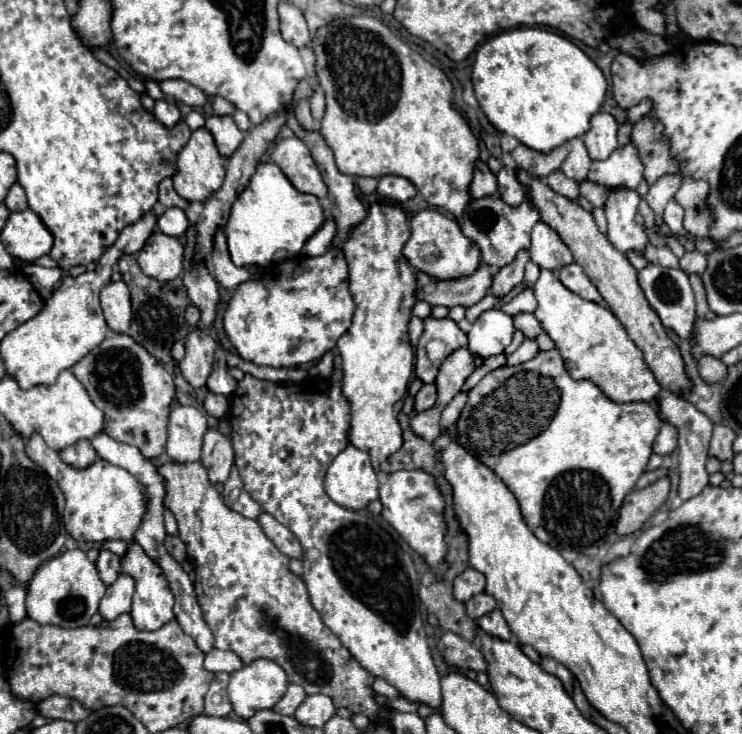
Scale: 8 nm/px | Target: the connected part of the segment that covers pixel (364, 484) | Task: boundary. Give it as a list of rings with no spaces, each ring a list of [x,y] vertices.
[[[348,445],[330,463],[324,477],[324,489],[334,503],[346,509],[366,509],[370,501],[378,499],[378,477],[370,457],[354,445]]]

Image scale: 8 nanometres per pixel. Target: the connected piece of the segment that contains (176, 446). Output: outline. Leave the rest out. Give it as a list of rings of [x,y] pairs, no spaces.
[[[176,405],[170,411],[166,453],[174,463],[200,461],[204,435],[208,431],[206,415],[196,407]]]

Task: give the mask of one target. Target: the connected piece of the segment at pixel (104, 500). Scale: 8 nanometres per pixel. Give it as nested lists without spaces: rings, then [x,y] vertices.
[[[32,433],[32,437],[26,439],[24,451],[60,485],[62,493],[66,495],[64,525],[66,531],[76,541],[94,541],[94,543],[102,543],[106,539],[132,541],[134,531],[140,525],[140,519],[146,509],[146,497],[142,493],[140,483],[126,469],[116,467],[104,459],[96,459],[86,469],[76,469],[64,463],[58,451],[50,449],[38,433]]]

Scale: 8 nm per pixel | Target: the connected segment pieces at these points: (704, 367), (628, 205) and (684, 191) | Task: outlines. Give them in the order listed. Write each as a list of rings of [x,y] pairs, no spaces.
[[[702,355],[698,359],[698,371],[700,371],[702,379],[710,381],[710,383],[722,381],[722,377],[726,377],[726,365],[712,355]]]
[[[612,189],[604,211],[606,211],[606,219],[608,219],[608,239],[610,243],[622,251],[634,251],[634,253],[644,253],[650,237],[646,235],[646,229],[642,225],[634,223],[634,215],[638,211],[638,203],[640,203],[640,195],[634,189]]]
[[[684,179],[682,187],[674,195],[674,199],[684,207],[684,227],[694,235],[702,239],[708,237],[708,225],[710,225],[710,211],[706,207],[706,193],[708,193],[706,181],[692,181]]]

